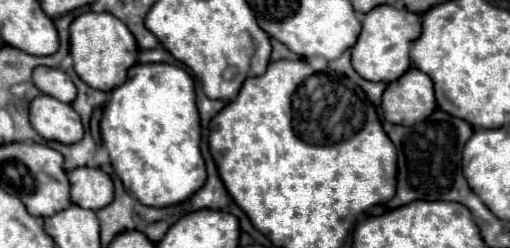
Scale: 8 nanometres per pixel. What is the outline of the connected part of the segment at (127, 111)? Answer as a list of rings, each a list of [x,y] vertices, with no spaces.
[[[136,63],[128,71],[128,81],[116,87],[104,105],[100,131],[114,173],[122,179],[124,189],[142,205],[168,207],[182,203],[206,181],[194,81],[182,67]]]

